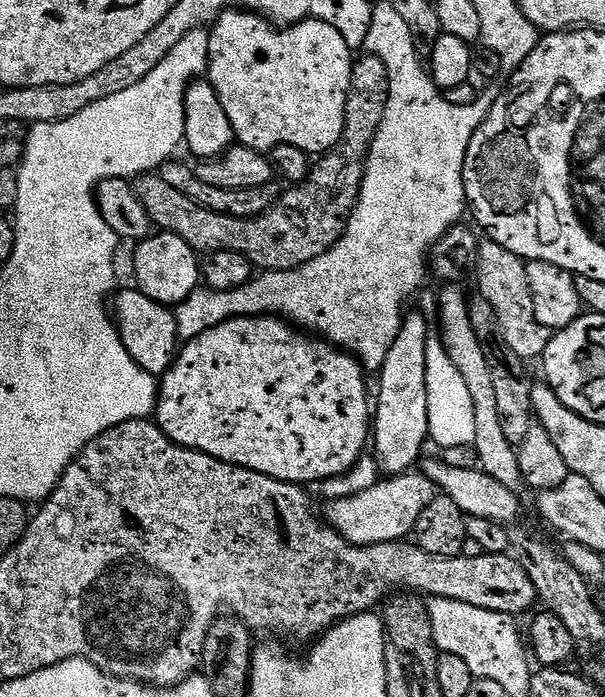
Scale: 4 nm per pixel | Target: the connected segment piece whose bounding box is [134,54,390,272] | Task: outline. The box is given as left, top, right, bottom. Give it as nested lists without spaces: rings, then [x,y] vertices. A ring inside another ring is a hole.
[[[367,54],[361,57],[361,60],[359,57],[352,65],[352,85],[346,98],[344,129],[340,141],[331,152],[323,153],[317,159],[320,161],[315,161],[302,186],[289,187],[289,192],[281,200],[279,197],[261,216],[234,218],[198,206],[198,202],[186,198],[186,194],[181,194],[180,191],[174,190],[174,186],[162,182],[159,174],[144,174],[135,181],[134,187],[138,194],[138,202],[146,206],[146,214],[150,214],[153,225],[159,231],[178,234],[178,238],[185,240],[198,254],[234,250],[234,254],[245,256],[252,263],[253,269],[265,272],[289,272],[314,262],[314,258],[330,251],[344,236],[348,220],[360,200],[364,171],[368,165],[368,151],[372,148],[374,138],[382,126],[382,118],[386,114],[386,102],[390,98],[390,74],[386,74],[386,65],[382,62],[382,58]]]

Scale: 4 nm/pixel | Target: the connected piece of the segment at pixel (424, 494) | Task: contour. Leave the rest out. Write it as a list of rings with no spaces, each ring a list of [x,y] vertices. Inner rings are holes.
[[[423,471],[403,472],[400,476],[377,479],[376,484],[370,486],[370,490],[362,490],[362,494],[333,499],[329,503],[332,505],[328,508],[326,519],[334,531],[345,536],[352,544],[370,546],[403,541],[415,533],[422,510],[430,506],[437,494],[436,485]]]

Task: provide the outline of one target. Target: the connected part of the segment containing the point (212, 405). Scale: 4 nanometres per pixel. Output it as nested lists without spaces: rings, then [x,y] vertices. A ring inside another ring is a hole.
[[[275,316],[234,318],[230,322],[222,322],[214,330],[206,330],[206,334],[198,334],[198,338],[187,341],[179,349],[171,370],[159,381],[154,423],[164,431],[166,438],[170,438],[178,446],[205,452],[219,460],[273,476],[276,480],[308,486],[311,480],[323,482],[344,475],[360,461],[361,456],[365,455],[364,443],[367,440],[369,443],[370,440],[370,396],[368,400],[368,384],[364,381],[364,376],[366,377],[365,369],[355,356],[337,348],[335,344],[329,344],[323,338],[313,338],[297,330],[283,318]]]

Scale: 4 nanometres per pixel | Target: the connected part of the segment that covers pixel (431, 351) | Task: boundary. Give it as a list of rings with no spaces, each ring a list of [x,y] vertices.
[[[436,334],[429,335],[428,345],[426,346],[426,386],[428,387],[428,430],[429,433],[434,434],[434,444],[436,440],[437,449],[443,450],[450,446],[466,446],[467,444],[474,445],[474,402],[470,398],[470,389],[466,387],[466,382],[462,378],[462,374],[458,374],[458,366],[454,366],[452,355],[448,353],[443,339]]]

